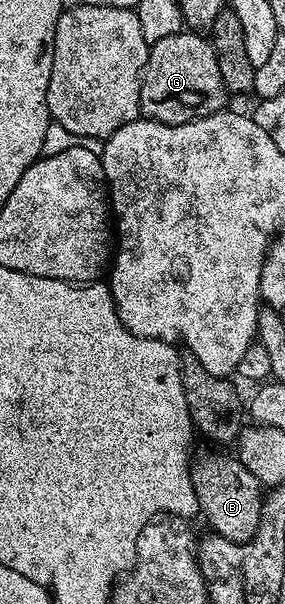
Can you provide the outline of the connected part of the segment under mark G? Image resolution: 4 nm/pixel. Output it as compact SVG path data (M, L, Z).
M183 29L179 33L171 33L171 37L163 37L163 41L155 41L149 49L145 62L145 72L141 75L141 115L160 123L190 123L193 119L202 119L213 115L226 106L227 92L223 85L223 77L219 77L219 61L215 57L215 49L204 34L193 29Z

